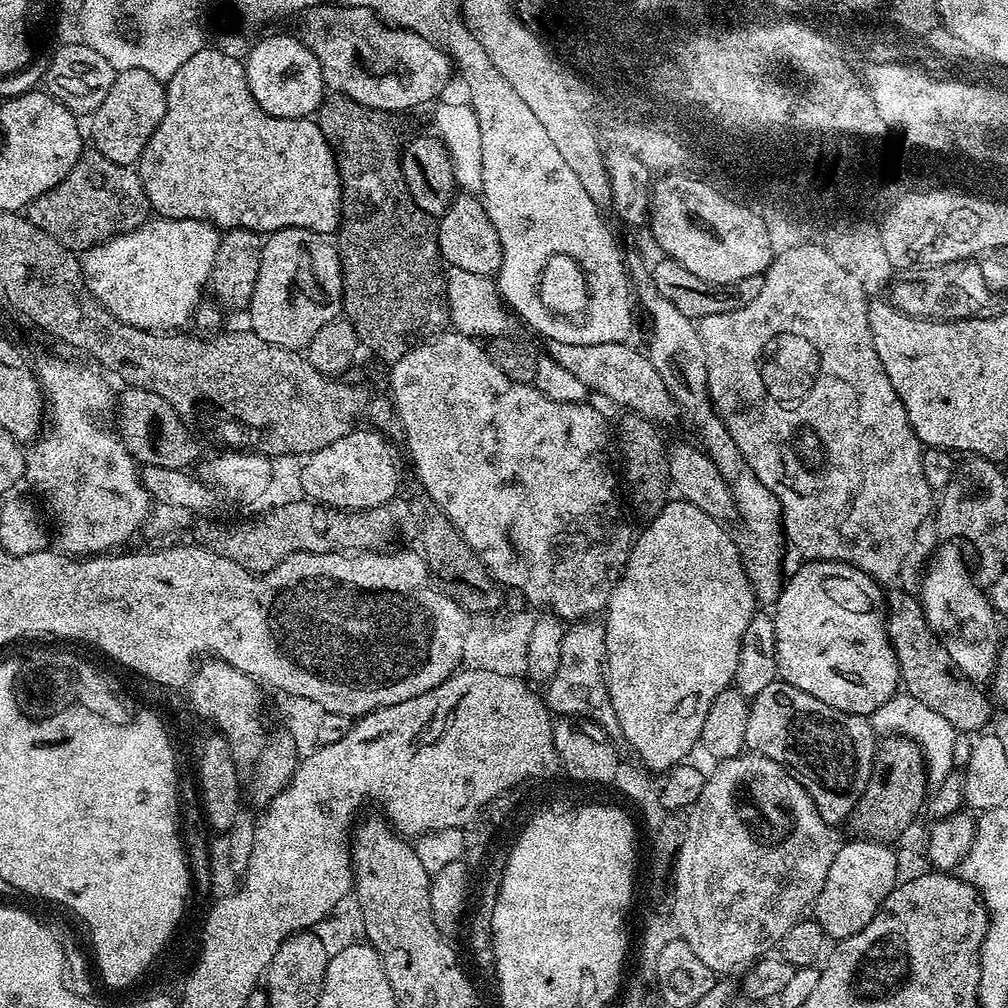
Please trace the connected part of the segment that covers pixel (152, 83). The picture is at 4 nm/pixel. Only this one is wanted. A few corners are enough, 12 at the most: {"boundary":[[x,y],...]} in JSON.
{"boundary":[[146,70],[117,72],[91,113],[91,147],[135,165],[165,114]]}

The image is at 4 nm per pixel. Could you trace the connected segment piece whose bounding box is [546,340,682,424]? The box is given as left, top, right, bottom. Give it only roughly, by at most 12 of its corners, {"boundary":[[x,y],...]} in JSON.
{"boundary":[[547,341],[589,393],[673,423],[670,390],[643,351]]}

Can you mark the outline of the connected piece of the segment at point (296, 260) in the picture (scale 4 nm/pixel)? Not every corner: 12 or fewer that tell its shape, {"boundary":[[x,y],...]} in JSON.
{"boundary":[[283,228],[263,241],[246,315],[283,348],[342,312],[328,236]]}

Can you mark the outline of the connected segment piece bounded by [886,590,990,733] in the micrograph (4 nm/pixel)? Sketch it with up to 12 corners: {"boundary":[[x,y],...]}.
{"boundary":[[887,593],[903,691],[961,733],[990,720],[919,599]]}

